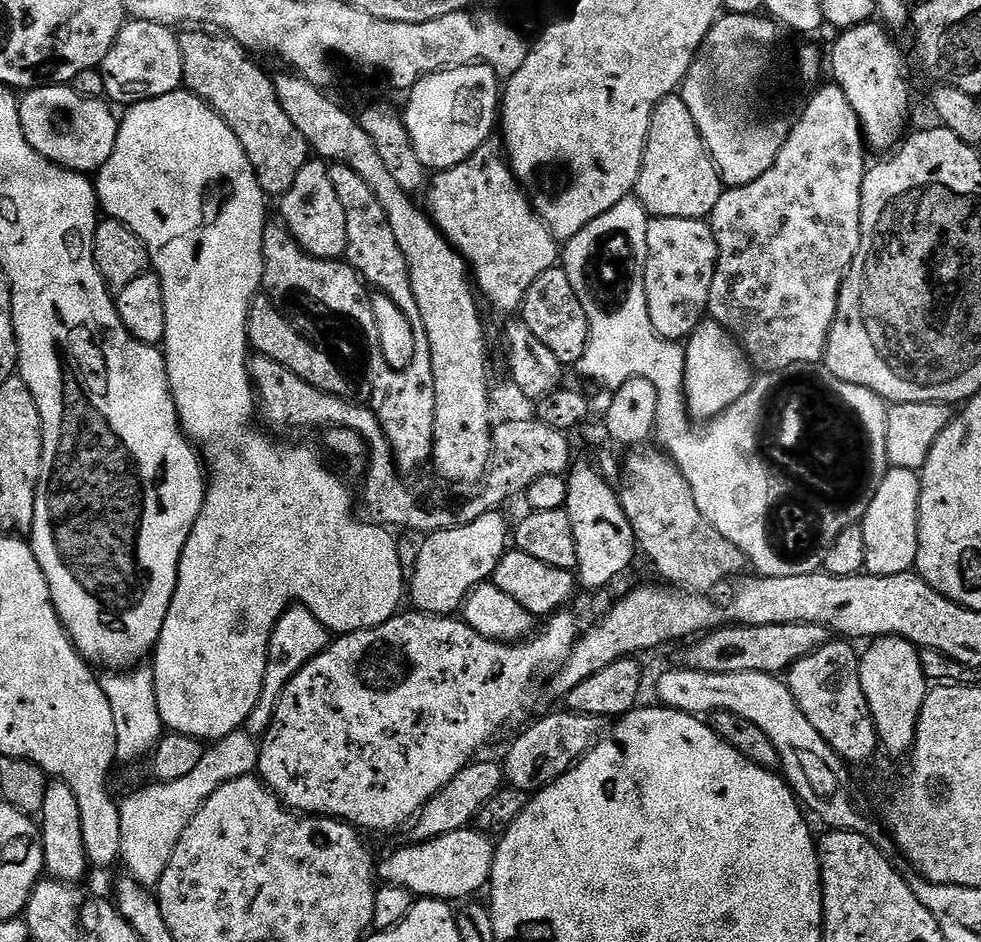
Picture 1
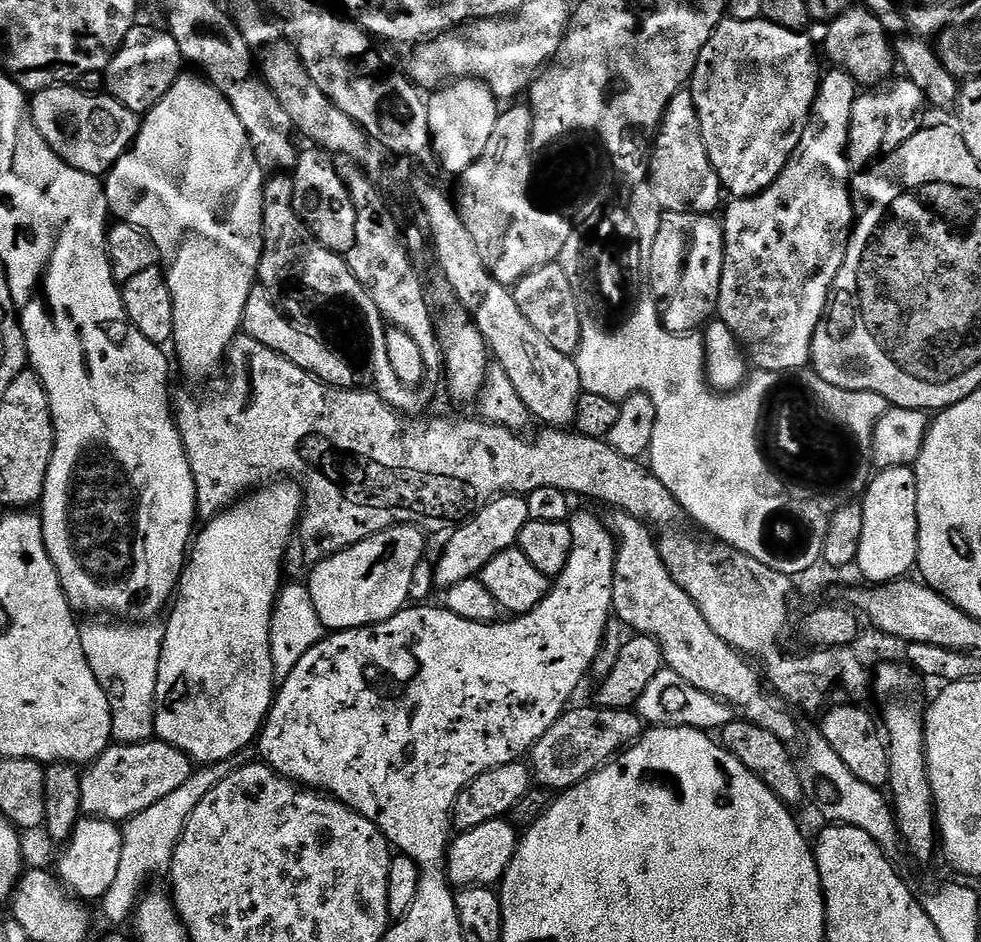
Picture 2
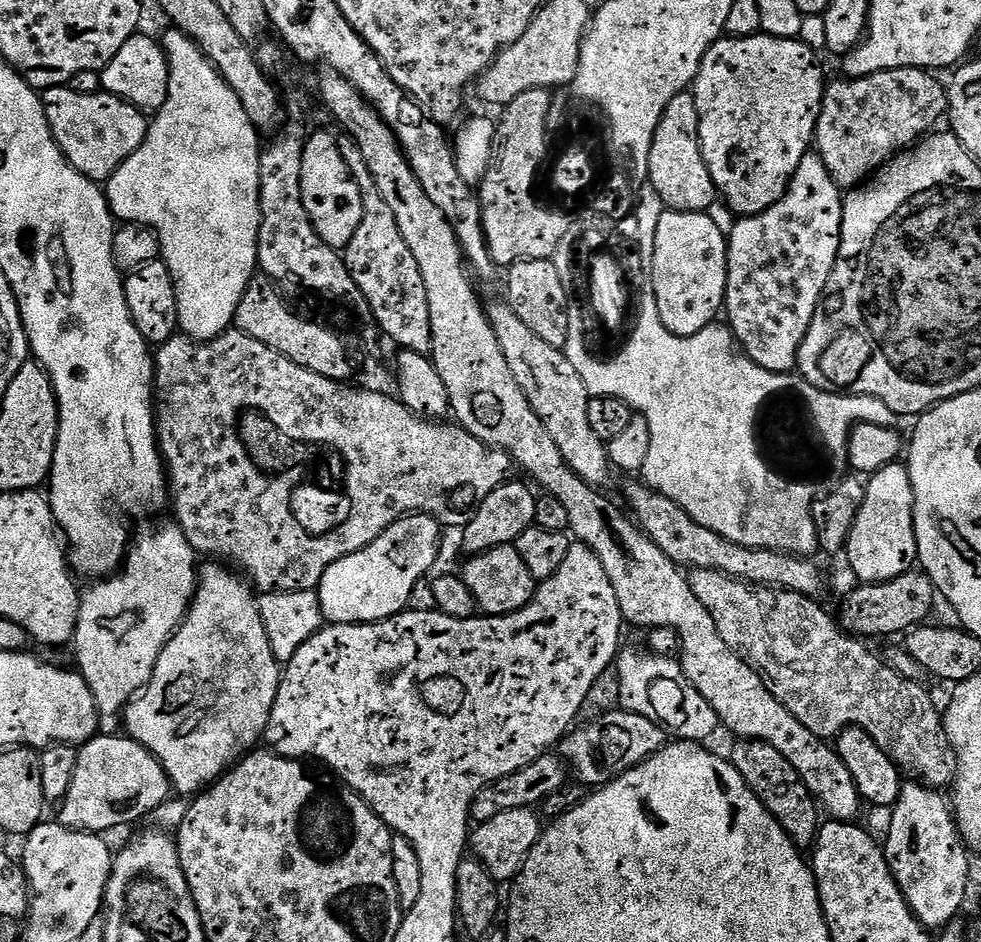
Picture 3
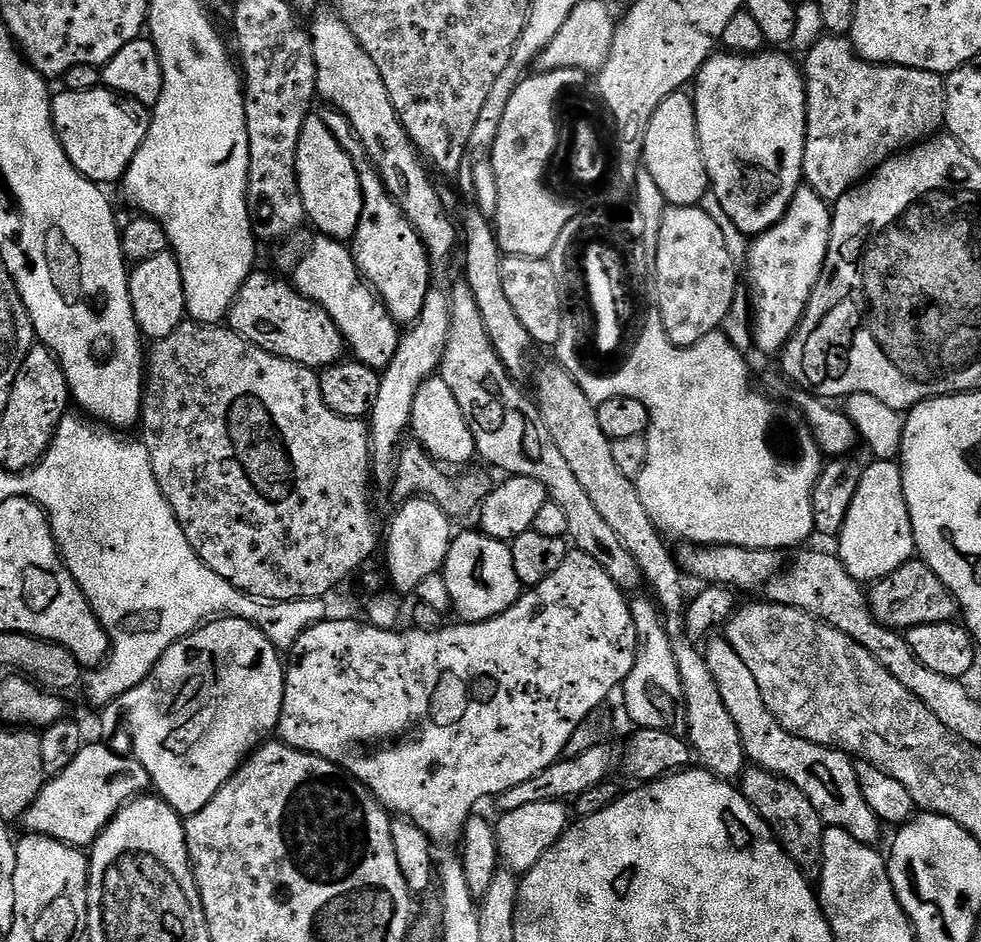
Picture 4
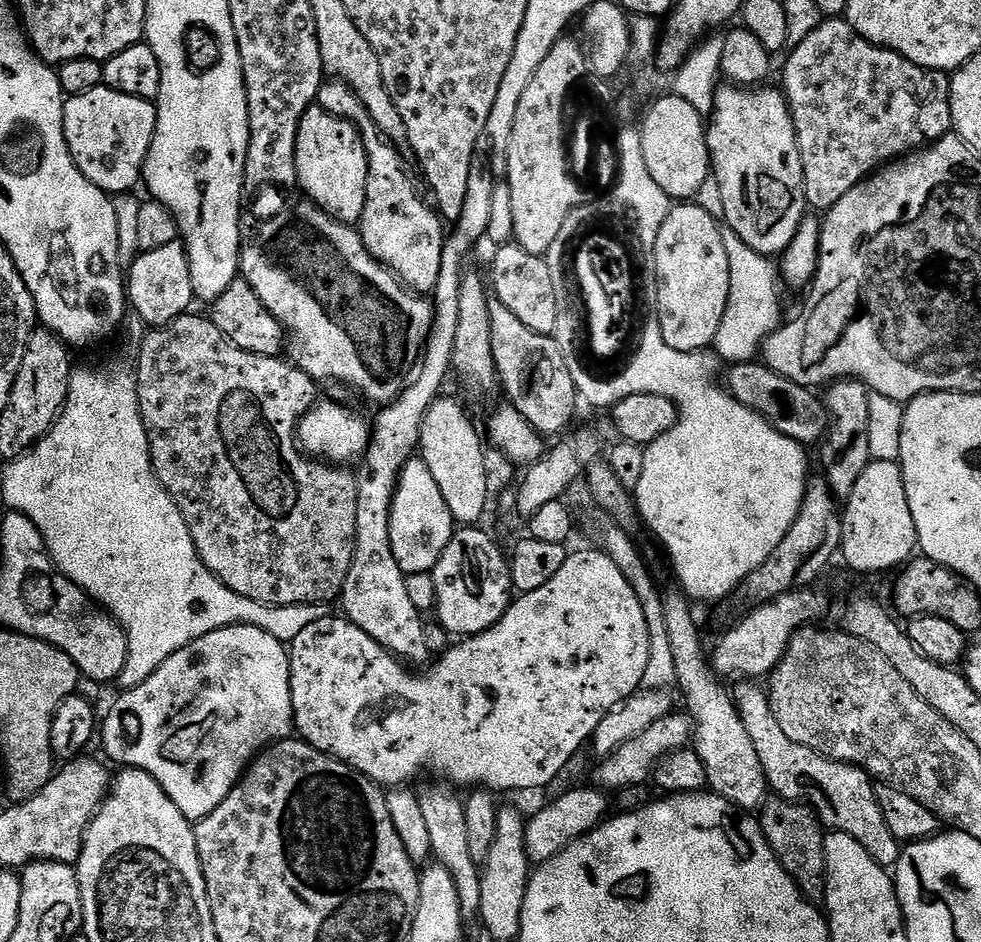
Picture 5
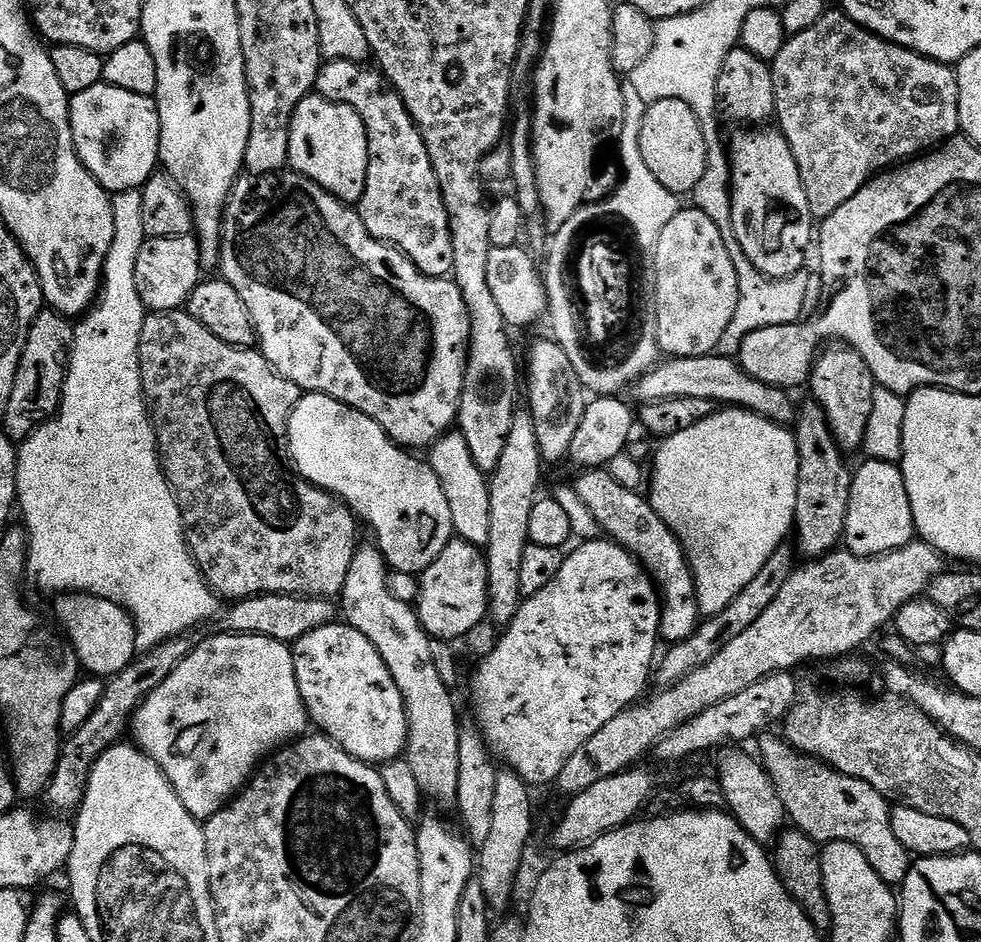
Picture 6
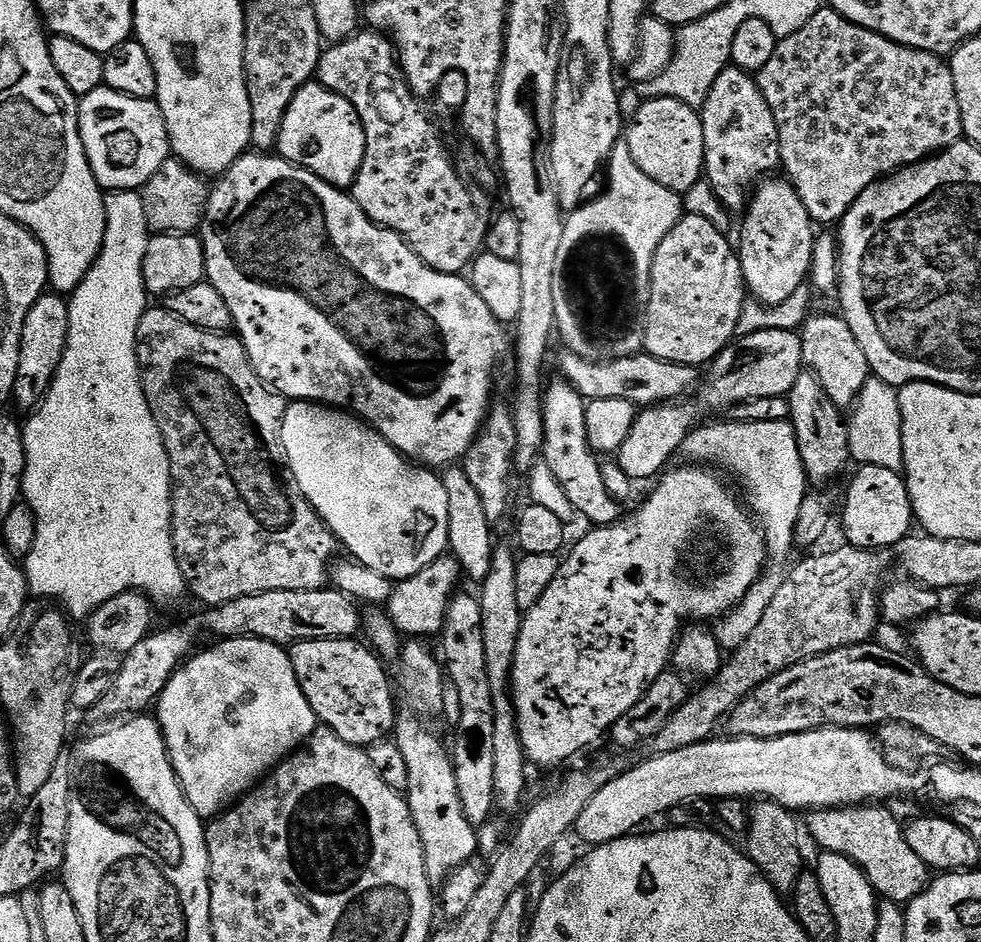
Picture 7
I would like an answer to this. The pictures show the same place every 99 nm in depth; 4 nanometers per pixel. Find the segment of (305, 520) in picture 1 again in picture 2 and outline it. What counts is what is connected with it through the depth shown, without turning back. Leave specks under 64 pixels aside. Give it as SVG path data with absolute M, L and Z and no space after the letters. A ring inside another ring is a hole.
M181 75L180 79L174 82L174 86L170 86L168 93L157 104L149 112L143 113L140 129L136 131L136 139L107 174L104 193L108 196L111 215L117 221L132 224L141 232L145 232L160 251L162 267L167 275L170 294L174 302L174 330L171 343L176 344L176 356L180 359L181 366L192 376L212 376L216 372L216 367L219 364L221 367L225 363L226 353L229 346L232 345L232 339L238 335L244 323L246 298L250 298L250 290L257 287L258 284L260 259L264 245L262 238L262 190L266 173L260 167L258 158L254 158L254 150L250 146L246 126L242 126L238 114L234 114L234 106L230 106L230 102L213 84L209 84L199 75L191 75ZM280 478L275 482L265 483L263 486L247 493L236 501L230 508L224 509L218 515L212 517L203 525L204 529L195 533L190 545L190 551L186 556L184 573L180 576L178 591L174 596L174 603L167 613L168 624L163 625L164 641L162 642L162 654L158 666L158 686L156 687L156 725L154 732L159 739L165 740L170 746L185 752L197 765L217 764L228 760L232 756L241 755L248 743L259 737L260 729L264 726L264 719L272 709L274 699L274 685L277 683L270 654L270 626L272 625L272 611L276 605L276 597L280 594L282 579L280 580L280 567L286 564L286 549L293 543L294 533L299 525L304 511L304 494L300 491L300 485L288 478ZM398 524L328 556L311 569L306 587L325 629L370 628L404 611L414 568L425 559L424 539L425 533L415 524Z

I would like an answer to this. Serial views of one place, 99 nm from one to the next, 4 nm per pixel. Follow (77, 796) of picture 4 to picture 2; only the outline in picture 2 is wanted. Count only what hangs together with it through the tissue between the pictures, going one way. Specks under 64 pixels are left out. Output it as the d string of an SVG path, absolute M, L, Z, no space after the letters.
M153 738L140 744L113 743L105 752L83 769L81 813L85 817L113 822L127 822L146 806L166 798L194 775L194 761L170 746L165 740Z

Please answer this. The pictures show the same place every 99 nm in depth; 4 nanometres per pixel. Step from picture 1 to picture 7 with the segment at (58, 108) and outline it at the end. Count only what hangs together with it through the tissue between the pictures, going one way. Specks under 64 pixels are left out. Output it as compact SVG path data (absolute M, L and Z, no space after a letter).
M101 86L80 100L80 137L101 189L140 190L170 158L168 127L155 100L139 100Z

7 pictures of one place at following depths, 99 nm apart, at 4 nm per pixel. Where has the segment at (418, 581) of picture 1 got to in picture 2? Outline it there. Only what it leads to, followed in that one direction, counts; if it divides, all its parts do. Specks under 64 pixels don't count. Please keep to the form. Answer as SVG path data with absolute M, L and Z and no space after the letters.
M509 494L490 502L477 516L459 525L445 539L449 540L445 542L440 557L434 560L435 587L447 590L454 586L454 582L479 577L480 571L486 566L486 562L490 562L490 558L502 554L508 548L517 547L522 526L526 526L528 521L525 497Z

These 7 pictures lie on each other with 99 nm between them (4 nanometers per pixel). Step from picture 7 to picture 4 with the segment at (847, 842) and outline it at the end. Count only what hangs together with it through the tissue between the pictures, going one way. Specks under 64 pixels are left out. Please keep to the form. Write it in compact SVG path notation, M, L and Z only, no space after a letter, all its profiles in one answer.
M716 639L707 641L708 649L705 647L702 655L710 668L710 674L714 674L714 682L718 682L718 694L722 694L722 702L726 702L730 718L734 718L745 757L753 765L794 782L794 786L798 786L798 790L802 790L802 794L814 802L814 810L818 810L825 825L846 830L863 844L879 845L882 825L870 806L866 806L866 798L862 798L862 786L858 786L853 757L847 752L827 748L787 732L774 718L774 714L770 714L766 702L762 702L762 690L758 690L758 682L754 682L750 666L738 658L728 639Z

